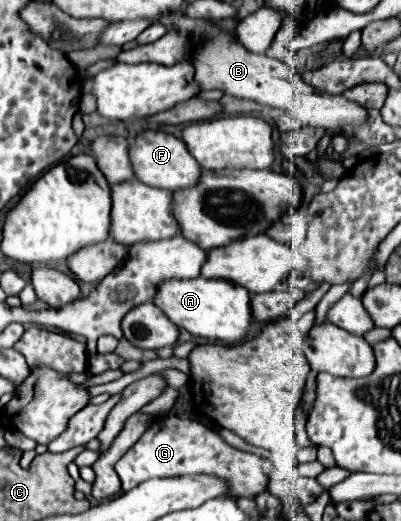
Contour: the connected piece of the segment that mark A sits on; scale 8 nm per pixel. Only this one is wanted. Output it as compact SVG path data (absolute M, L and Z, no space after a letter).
M198 276L198 280L170 280L170 284L162 284L162 288L158 288L158 296L154 296L152 302L162 308L162 312L166 312L180 330L188 330L194 336L204 336L224 344L236 344L248 338L252 324L250 294L238 284L206 280L202 276Z

